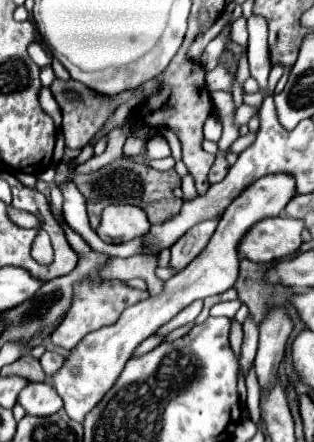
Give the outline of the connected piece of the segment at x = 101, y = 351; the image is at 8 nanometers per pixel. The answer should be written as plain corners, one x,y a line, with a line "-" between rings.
268,174
256,180
256,184
248,186
226,208
214,236
210,238
208,246
200,252
200,256
194,258
194,262
190,262
182,272
178,272
168,282
164,282
164,290
158,296
150,296
148,300
142,300
126,308
116,320
116,324
104,326
84,336
84,340
80,340
80,344
76,344
76,348
70,350
60,372
56,372
50,378
50,384
64,400
66,414
76,422
84,422
84,416
98,404
100,398
104,398
104,394
118,380
120,372
124,370
124,364
132,358
140,342
156,334
160,326
170,322
180,310
190,306
194,300
204,300
208,296
216,296
232,288
238,278
238,262
240,262
238,244
242,240
240,236
244,236
250,230
250,226
254,226
256,222
264,218
280,216
284,206
292,200
294,194
296,194
296,180
292,180
292,176

